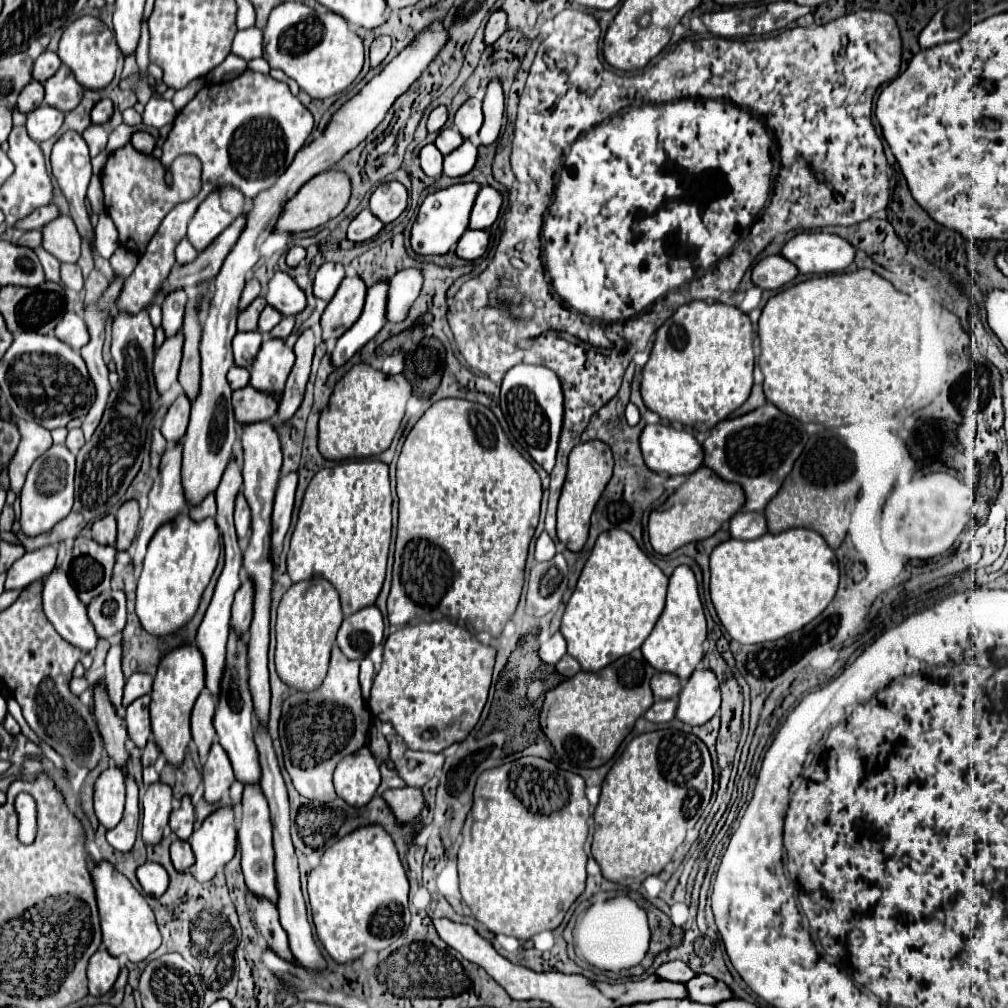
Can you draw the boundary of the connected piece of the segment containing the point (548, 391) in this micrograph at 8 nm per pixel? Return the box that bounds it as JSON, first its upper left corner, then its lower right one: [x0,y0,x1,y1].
[501,364,563,472]

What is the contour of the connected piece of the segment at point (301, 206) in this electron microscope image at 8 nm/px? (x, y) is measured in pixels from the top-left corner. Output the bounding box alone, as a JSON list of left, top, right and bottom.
[275,170,351,232]

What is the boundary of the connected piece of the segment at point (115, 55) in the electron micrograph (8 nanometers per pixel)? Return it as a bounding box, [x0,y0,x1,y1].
[57,16,121,92]

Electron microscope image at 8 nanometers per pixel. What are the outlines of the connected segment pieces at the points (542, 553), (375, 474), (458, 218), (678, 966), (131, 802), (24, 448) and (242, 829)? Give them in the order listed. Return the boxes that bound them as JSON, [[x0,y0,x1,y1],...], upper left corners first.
[[535,534,557,562],[287,460,392,616],[411,182,479,256],[657,960,696,982],[107,774,139,852],[8,420,51,495],[239,784,277,904]]

